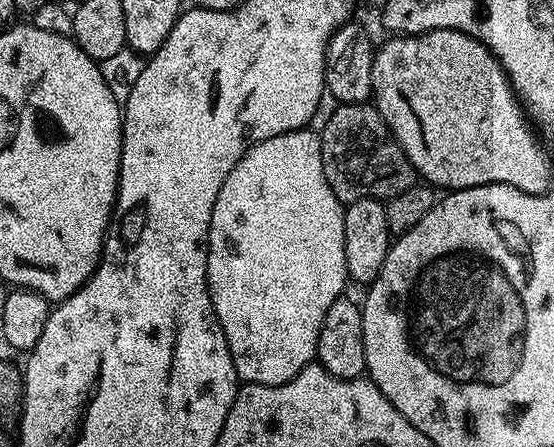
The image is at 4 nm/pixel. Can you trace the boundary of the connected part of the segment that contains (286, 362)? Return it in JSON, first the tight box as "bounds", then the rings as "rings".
{"bounds":[207,129,347,387],"rings":[[[302,129],[288,131],[282,135],[271,137],[262,143],[254,143],[243,153],[241,160],[227,173],[227,181],[223,181],[223,189],[219,189],[219,197],[215,197],[215,209],[211,213],[209,226],[209,252],[207,253],[207,281],[209,296],[221,322],[223,333],[227,337],[227,345],[231,349],[231,361],[237,370],[237,378],[242,384],[258,383],[278,387],[296,377],[304,367],[314,362],[319,341],[319,329],[323,325],[323,317],[327,317],[327,309],[331,309],[334,301],[342,298],[341,291],[347,284],[345,273],[345,250],[343,249],[343,221],[345,207],[331,193],[331,185],[327,185],[327,177],[323,173],[323,157],[321,156],[321,137],[316,130]]]}

